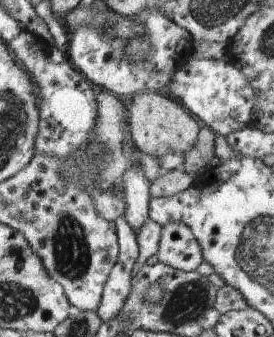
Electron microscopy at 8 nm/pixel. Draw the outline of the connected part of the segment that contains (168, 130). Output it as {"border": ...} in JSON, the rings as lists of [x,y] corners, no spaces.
{"border":[[[141,92],[133,96],[131,103],[132,136],[135,145],[142,152],[160,158],[163,154],[185,154],[197,144],[203,124],[170,94]]]}

